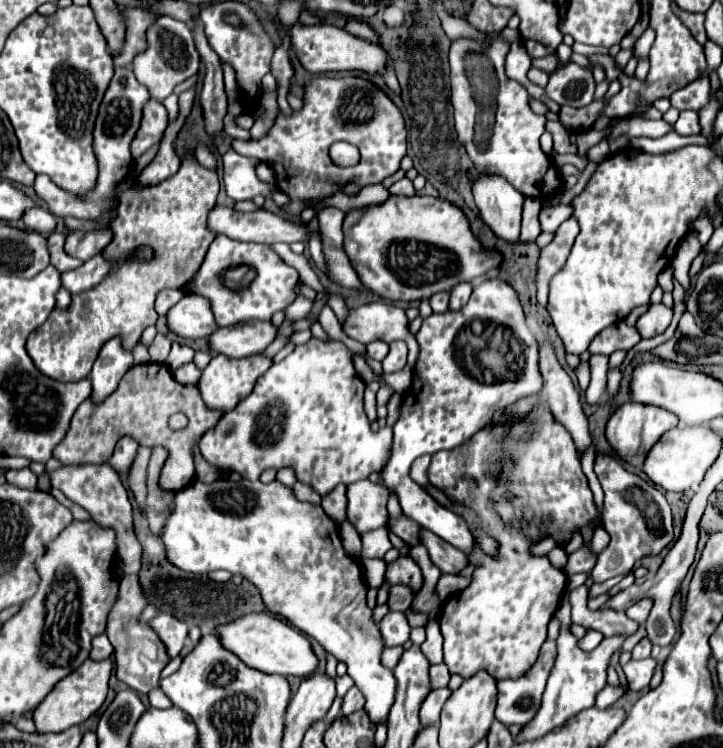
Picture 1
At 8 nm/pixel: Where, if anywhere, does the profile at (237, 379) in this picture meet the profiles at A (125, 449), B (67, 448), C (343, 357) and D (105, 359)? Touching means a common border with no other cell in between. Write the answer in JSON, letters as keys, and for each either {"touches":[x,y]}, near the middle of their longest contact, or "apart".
{"A":"apart","B":{"touches":[204,402]},"C":{"touches":[250,391]},"D":"apart"}

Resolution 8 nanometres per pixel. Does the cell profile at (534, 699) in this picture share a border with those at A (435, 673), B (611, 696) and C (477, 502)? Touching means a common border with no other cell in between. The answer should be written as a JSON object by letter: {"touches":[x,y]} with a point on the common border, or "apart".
{"A":"apart","B":"apart","C":{"touches":[529,668]}}

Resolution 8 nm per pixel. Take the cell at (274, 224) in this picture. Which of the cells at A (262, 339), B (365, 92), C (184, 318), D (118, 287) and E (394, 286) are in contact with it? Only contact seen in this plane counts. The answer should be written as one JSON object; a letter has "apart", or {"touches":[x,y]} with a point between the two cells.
{"A":"apart","B":{"touches":[289,216]},"C":"apart","D":{"touches":[206,221]},"E":"apart"}

